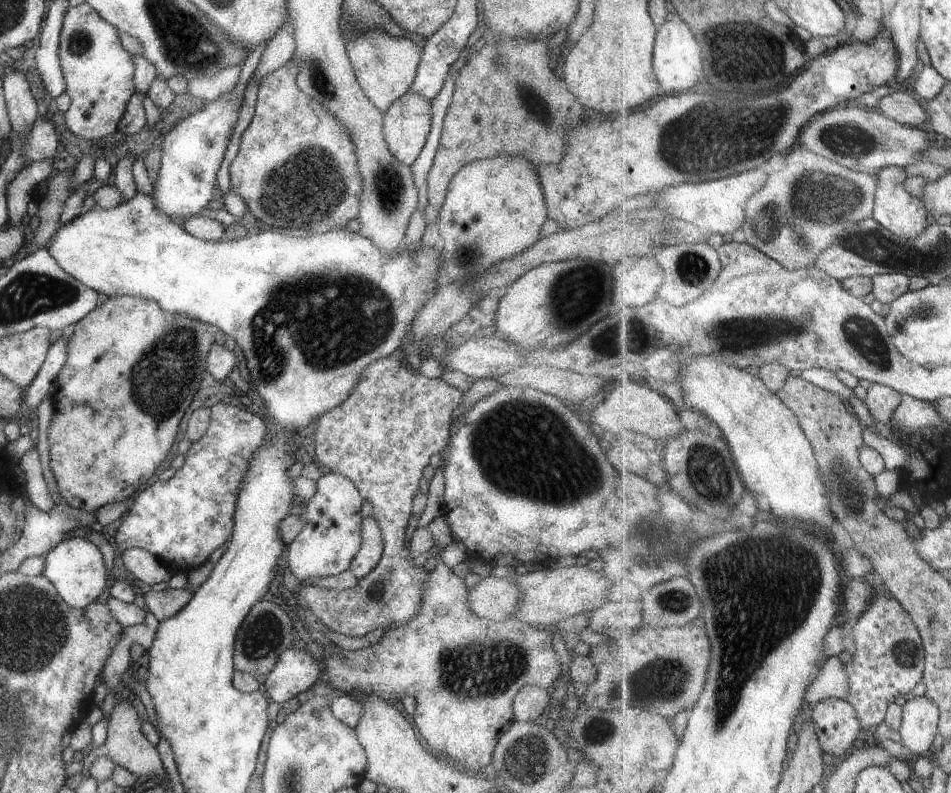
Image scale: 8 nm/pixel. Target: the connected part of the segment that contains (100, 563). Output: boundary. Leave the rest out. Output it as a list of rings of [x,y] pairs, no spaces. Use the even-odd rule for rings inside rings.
[[[67,536],[44,556],[42,575],[53,583],[61,600],[76,609],[94,601],[103,592],[107,579],[104,560],[97,546],[86,538],[73,536]]]

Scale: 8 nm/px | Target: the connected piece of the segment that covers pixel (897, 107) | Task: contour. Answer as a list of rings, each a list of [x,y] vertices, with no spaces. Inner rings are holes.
[[[893,89],[890,94],[881,98],[877,110],[901,124],[928,128],[928,112],[907,93]]]

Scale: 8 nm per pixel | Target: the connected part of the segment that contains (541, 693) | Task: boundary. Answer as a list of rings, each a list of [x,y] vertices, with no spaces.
[[[537,685],[522,686],[516,693],[512,702],[513,721],[530,722],[549,707],[549,695],[545,689]]]

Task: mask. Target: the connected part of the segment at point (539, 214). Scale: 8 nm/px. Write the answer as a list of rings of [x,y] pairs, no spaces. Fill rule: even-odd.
[[[495,155],[493,158],[477,159],[461,166],[459,170],[450,178],[445,198],[442,205],[438,209],[438,242],[440,246],[440,255],[442,256],[442,265],[440,268],[439,276],[443,281],[452,283],[452,280],[460,278],[468,278],[479,276],[484,274],[484,270],[487,270],[492,264],[500,262],[500,260],[509,260],[513,255],[516,255],[519,251],[524,251],[530,244],[533,244],[540,238],[539,231],[543,222],[546,221],[546,206],[544,203],[544,196],[538,179],[538,172],[534,164],[525,157],[519,155]]]

